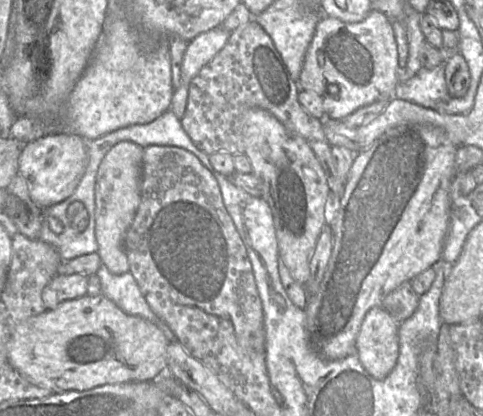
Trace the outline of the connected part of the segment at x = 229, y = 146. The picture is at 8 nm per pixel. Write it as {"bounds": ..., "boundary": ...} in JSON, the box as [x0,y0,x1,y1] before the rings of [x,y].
{"bounds":[181,18,344,211],"boundary":[[[252,18],[231,32],[225,46],[191,80],[181,124],[195,146],[208,156],[216,152],[244,154],[244,114],[252,108],[268,111],[289,131],[304,138],[315,153],[330,190],[329,211],[332,211],[343,193],[344,184],[337,175],[323,121],[311,116],[301,106],[299,90],[271,37]]]}

